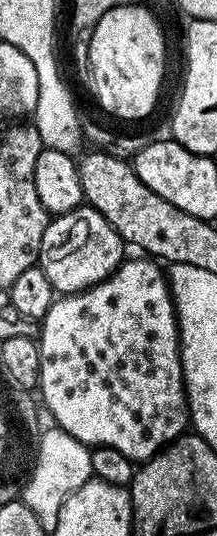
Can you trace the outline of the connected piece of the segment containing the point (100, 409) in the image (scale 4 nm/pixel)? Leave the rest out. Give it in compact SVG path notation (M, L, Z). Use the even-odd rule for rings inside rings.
M145 256L137 257L141 258L130 257L122 262L120 268L106 282L95 284L89 290L84 290L78 294L58 297L45 317L40 319L41 381L39 383L39 398L44 409L49 409L50 416L54 418L52 421L55 426L63 432L69 433L75 440L81 441L83 445L90 448L115 449L116 452L121 452L123 456L132 459L134 463L140 464L148 462L154 454L164 450L169 443L177 441L182 434L186 433L190 420L189 397L185 395L185 377L181 371L181 334L177 330L177 309L173 307L169 280L166 271L156 261Z

